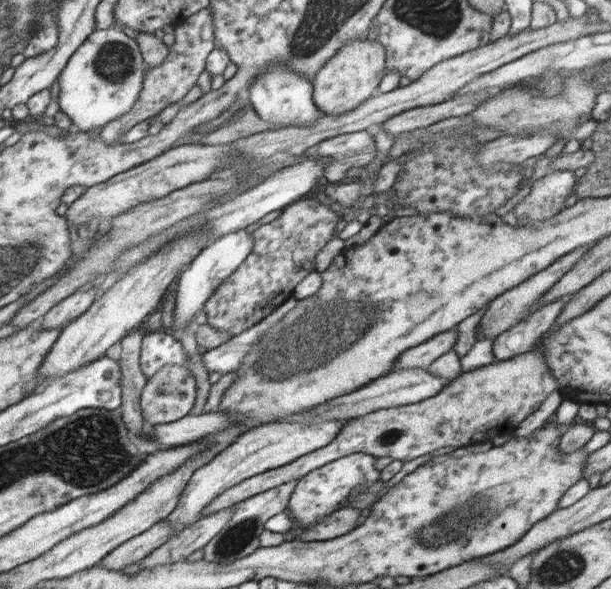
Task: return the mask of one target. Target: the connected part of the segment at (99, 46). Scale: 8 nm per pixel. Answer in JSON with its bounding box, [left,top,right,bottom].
[58,26,145,131]

